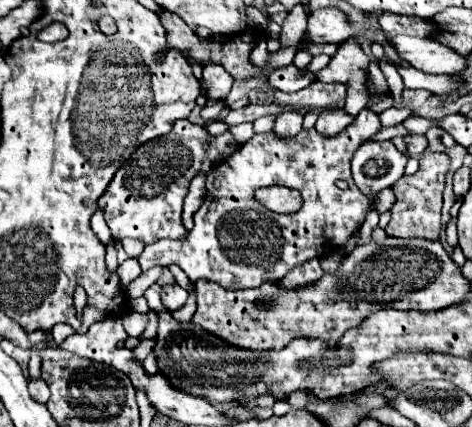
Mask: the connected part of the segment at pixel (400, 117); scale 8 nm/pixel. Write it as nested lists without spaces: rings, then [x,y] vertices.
[[[394,107],[389,109],[394,110],[386,110],[385,112],[379,115],[379,119],[383,126],[395,126],[399,123],[402,123],[406,118],[411,116],[412,110],[409,109],[410,107],[406,107],[402,110],[398,110]]]

